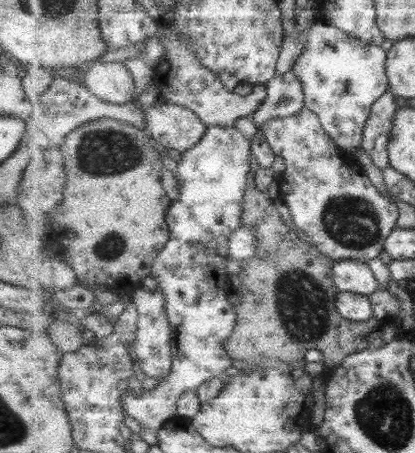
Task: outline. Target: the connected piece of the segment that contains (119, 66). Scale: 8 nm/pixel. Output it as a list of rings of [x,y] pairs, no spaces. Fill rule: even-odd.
[[[92,62],[84,85],[99,99],[117,105],[131,102],[135,95],[135,81],[123,62]]]

